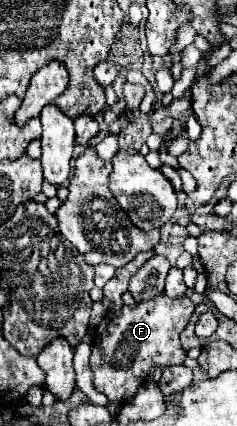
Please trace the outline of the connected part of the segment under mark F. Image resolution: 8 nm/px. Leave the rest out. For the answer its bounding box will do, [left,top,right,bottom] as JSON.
[90,293,194,403]

